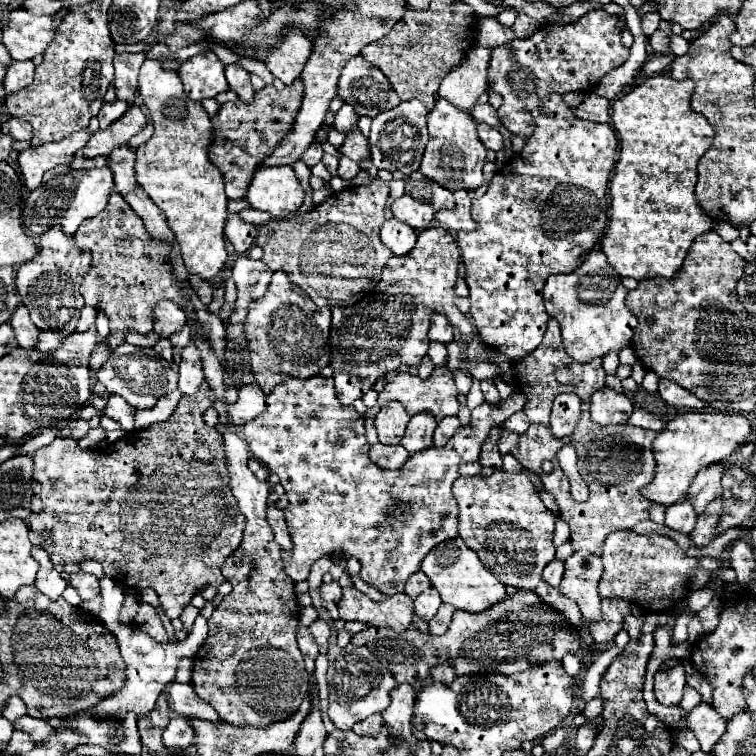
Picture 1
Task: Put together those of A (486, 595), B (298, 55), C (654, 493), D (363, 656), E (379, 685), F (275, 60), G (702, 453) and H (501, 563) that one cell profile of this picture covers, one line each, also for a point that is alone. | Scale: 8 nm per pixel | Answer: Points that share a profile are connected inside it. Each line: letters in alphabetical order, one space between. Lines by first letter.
A
B F
C G
D E
H

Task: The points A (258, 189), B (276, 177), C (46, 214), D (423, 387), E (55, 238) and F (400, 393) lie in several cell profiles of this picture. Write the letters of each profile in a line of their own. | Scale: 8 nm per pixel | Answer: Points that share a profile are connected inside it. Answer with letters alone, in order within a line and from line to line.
A B
C
D F
E

